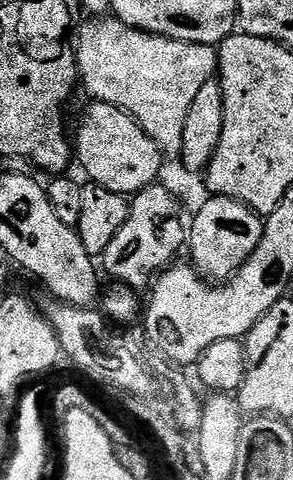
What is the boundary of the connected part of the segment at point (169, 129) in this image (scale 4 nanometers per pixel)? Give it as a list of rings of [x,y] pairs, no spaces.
[[[116,17],[90,18],[75,35],[77,53],[77,74],[80,86],[90,100],[98,103],[110,103],[125,111],[159,145],[166,156],[180,156],[183,145],[183,121],[187,121],[187,112],[199,94],[199,89],[217,74],[217,47],[207,44],[185,43],[182,40],[169,39],[167,36],[153,35],[128,27]]]

